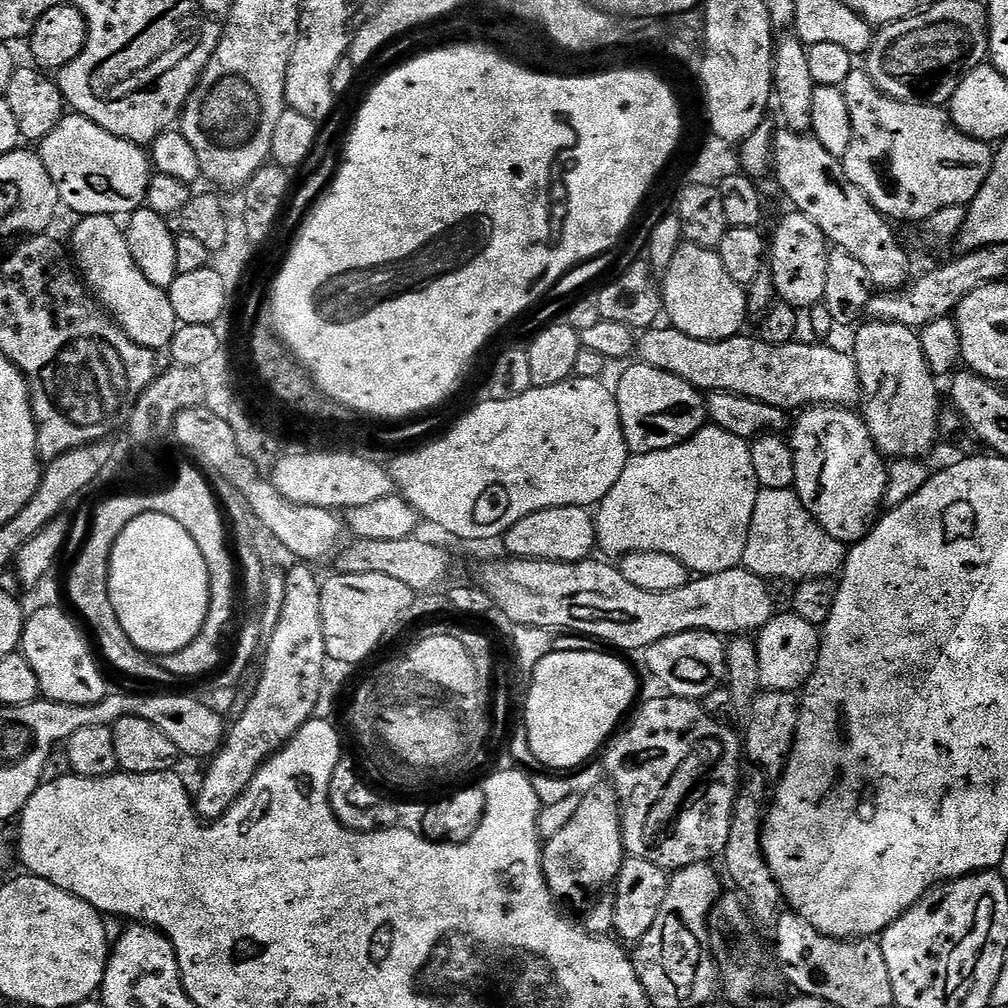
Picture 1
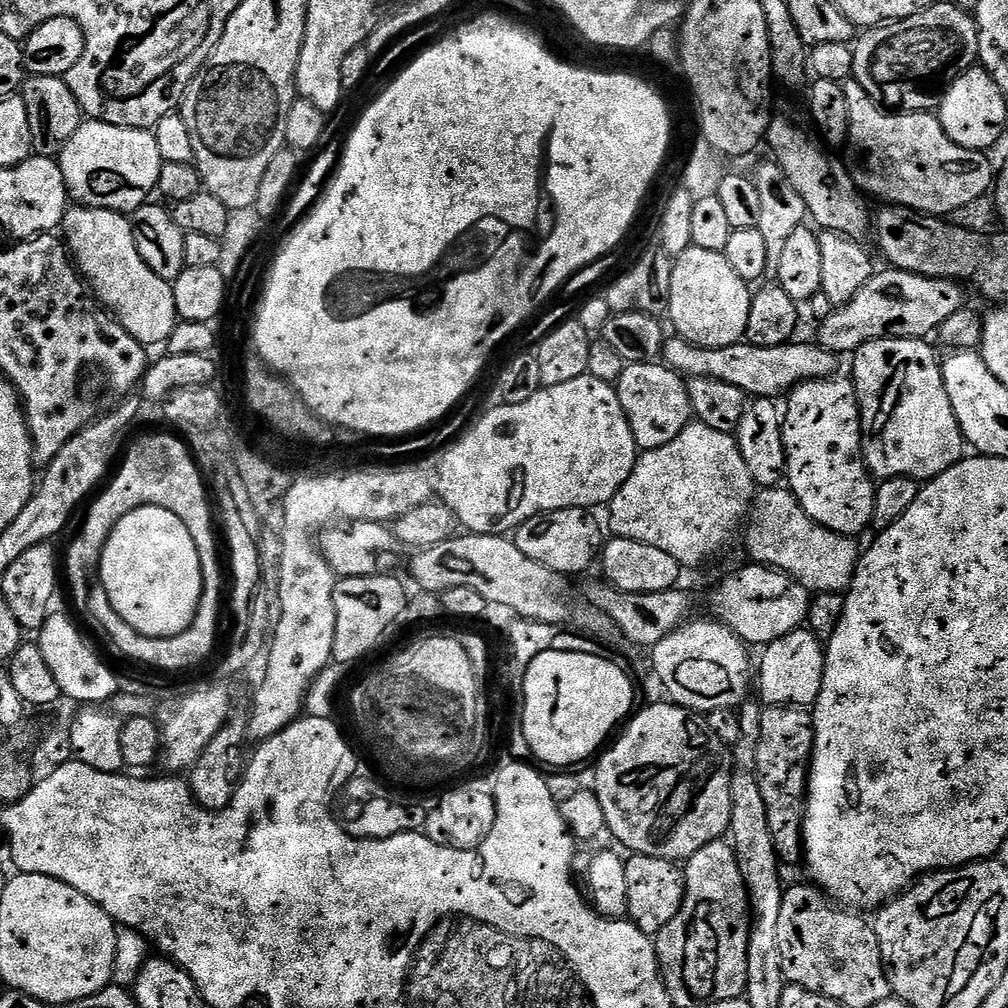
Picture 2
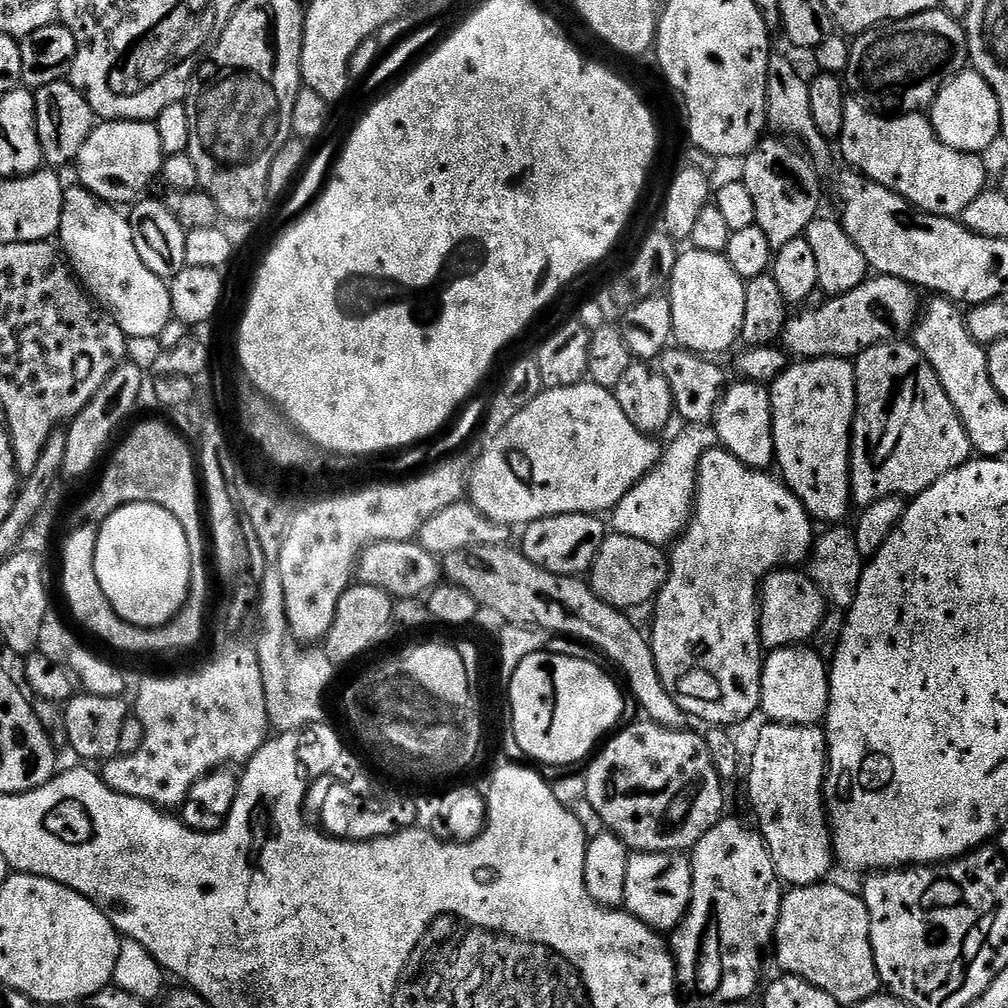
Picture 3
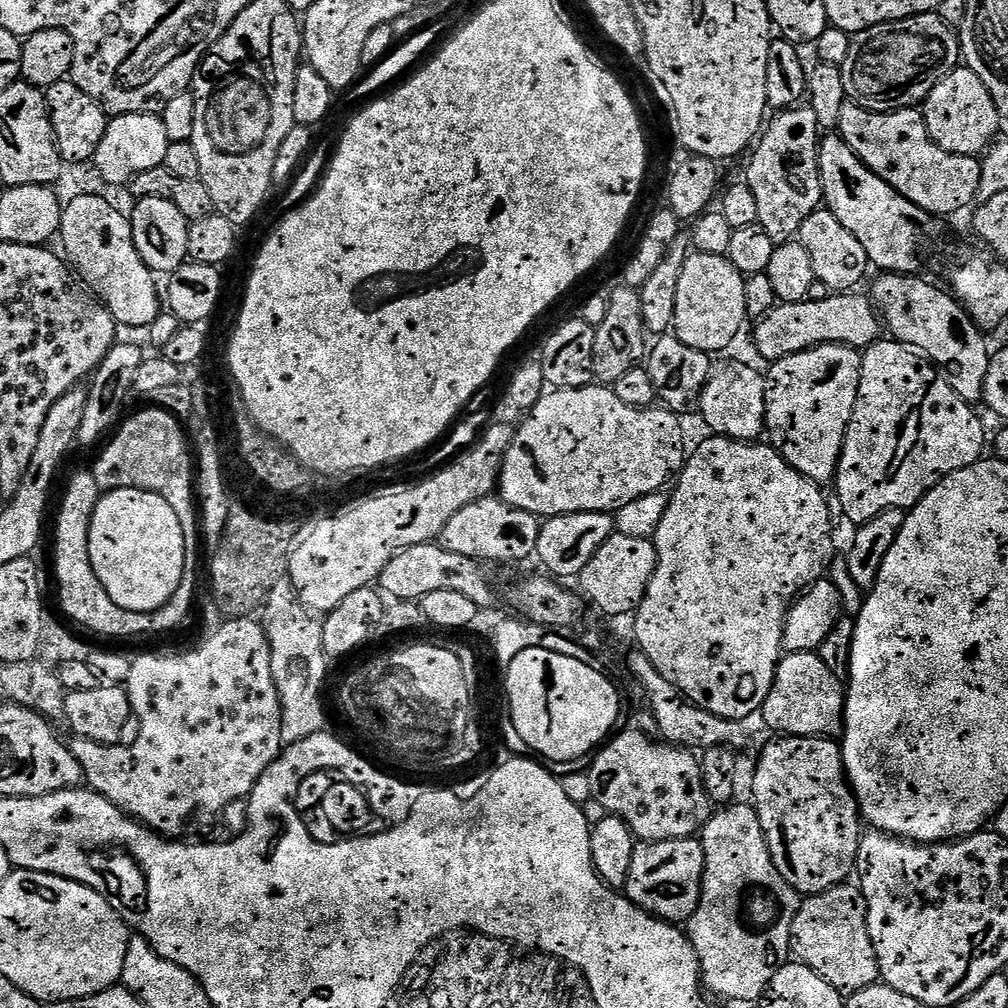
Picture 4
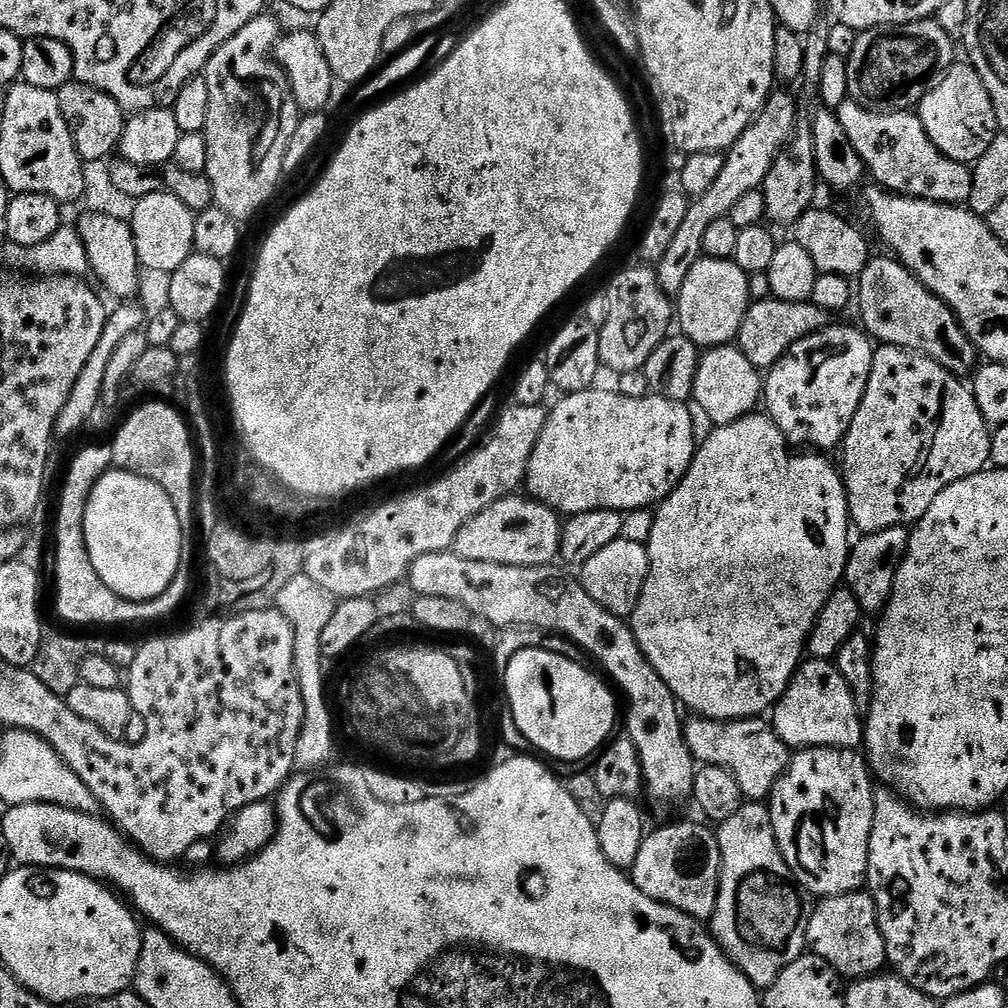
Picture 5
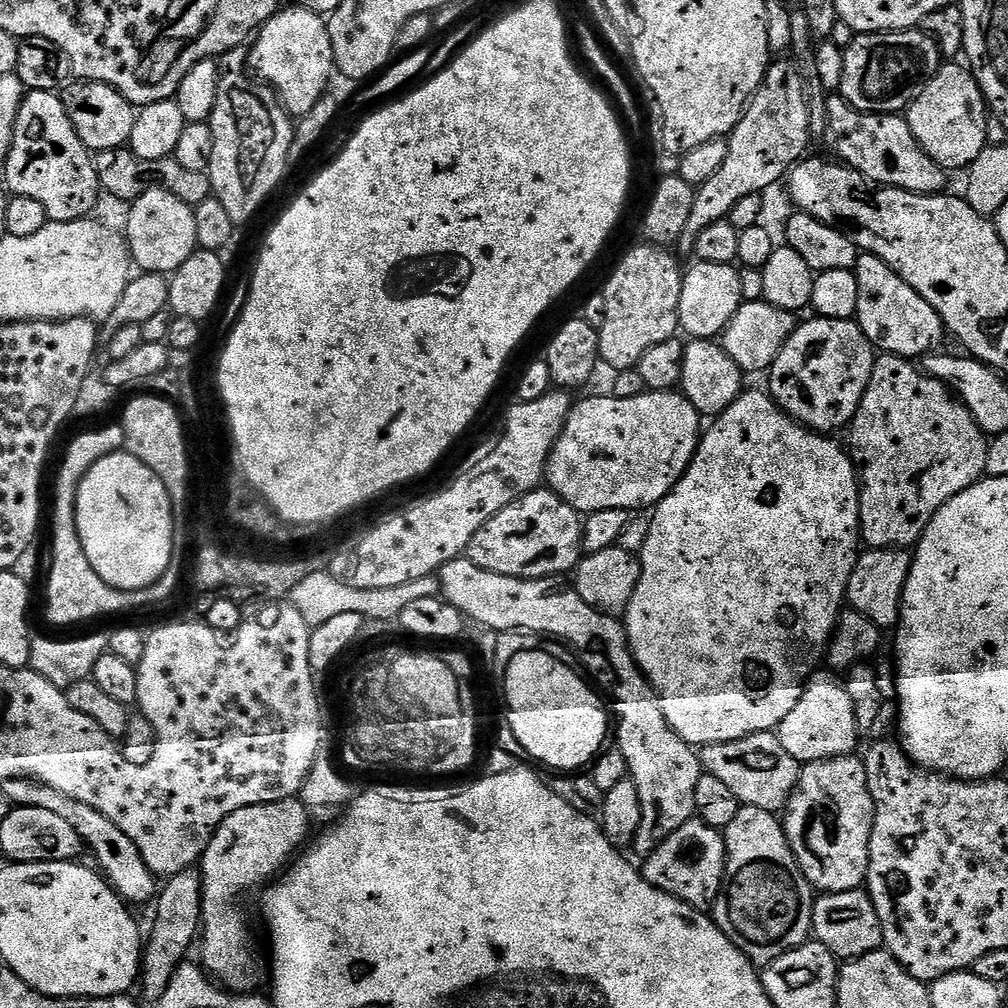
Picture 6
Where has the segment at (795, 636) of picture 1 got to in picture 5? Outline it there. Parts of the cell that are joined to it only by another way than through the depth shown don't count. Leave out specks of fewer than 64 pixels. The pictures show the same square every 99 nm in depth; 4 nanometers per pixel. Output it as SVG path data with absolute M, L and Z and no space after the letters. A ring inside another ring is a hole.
M808 658L796 669L779 700L770 712L770 723L778 738L789 749L854 748L864 743L862 714L856 708L856 695L832 660Z

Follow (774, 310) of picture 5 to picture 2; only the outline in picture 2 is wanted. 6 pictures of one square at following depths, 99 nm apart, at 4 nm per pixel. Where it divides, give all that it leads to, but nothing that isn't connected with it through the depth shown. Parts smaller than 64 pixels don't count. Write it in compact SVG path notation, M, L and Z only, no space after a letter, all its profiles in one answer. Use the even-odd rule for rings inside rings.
M893 267L887 271L877 271L850 302L836 306L826 319L819 321L821 348L837 354L852 354L866 342L887 336L923 340L939 330L946 318L966 307L964 292L960 289L963 287L957 281L919 276Z

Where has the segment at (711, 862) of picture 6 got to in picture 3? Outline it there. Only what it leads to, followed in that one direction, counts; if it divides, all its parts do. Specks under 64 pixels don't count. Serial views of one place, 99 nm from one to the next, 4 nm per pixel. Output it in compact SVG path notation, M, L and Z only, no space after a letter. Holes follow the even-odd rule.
M632 852L626 866L623 907L643 924L661 933L671 933L688 913L694 878L692 861L684 852Z

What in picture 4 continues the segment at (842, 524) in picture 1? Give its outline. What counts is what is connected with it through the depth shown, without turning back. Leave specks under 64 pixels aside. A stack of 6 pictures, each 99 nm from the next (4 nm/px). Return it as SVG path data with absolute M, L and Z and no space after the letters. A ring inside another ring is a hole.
M820 344L816 348L802 350L775 361L769 367L772 369L767 369L766 372L768 389L764 422L767 439L780 453L780 457L794 466L794 470L821 486L831 485L836 479L836 467L842 454L846 430L850 426L850 418L854 414L858 398L860 358L861 353L848 344Z

